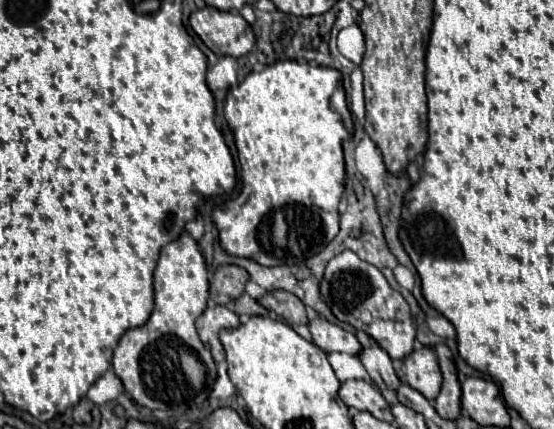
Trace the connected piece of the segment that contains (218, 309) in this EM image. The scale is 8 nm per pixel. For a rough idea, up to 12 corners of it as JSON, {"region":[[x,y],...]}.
{"region":[[208,306],[196,320],[198,336],[216,362],[224,360],[222,328],[240,326],[226,306]]}

